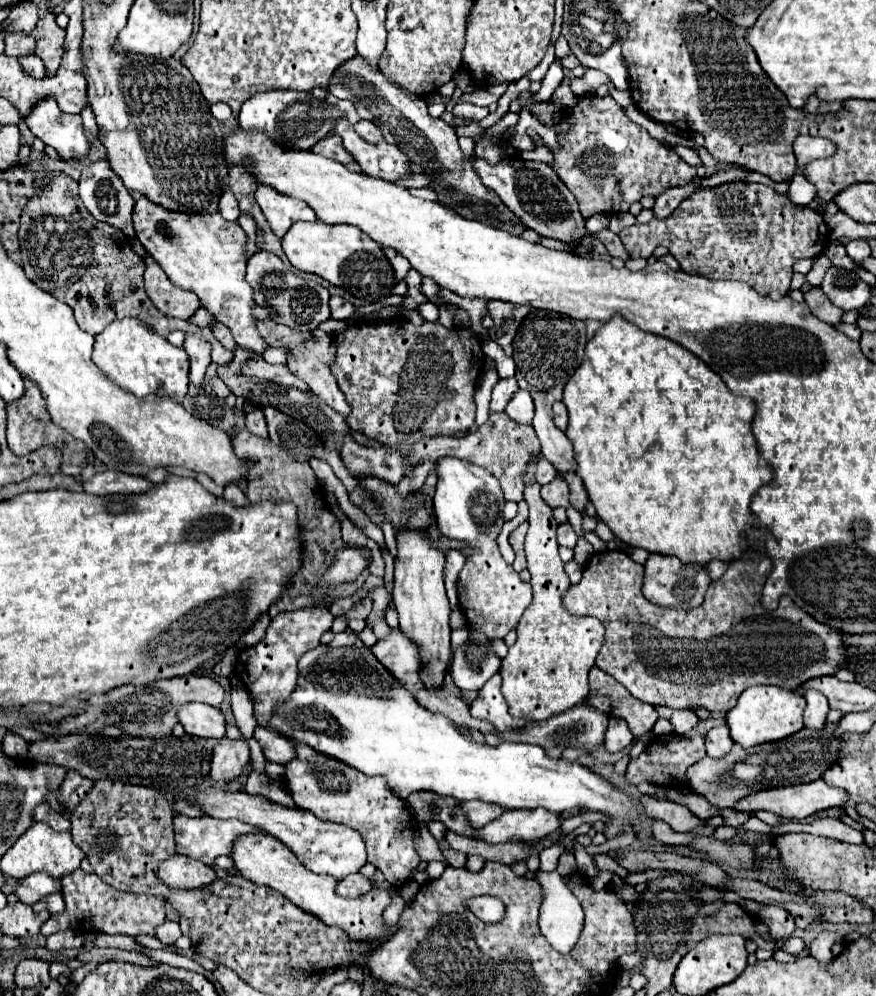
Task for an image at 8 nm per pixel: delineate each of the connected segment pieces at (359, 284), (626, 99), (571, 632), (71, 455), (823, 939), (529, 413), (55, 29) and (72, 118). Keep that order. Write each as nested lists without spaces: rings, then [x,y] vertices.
[[[295,222],[289,232],[281,238],[283,252],[289,262],[301,270],[325,278],[329,284],[347,290],[351,296],[365,302],[379,302],[391,294],[395,284],[395,274],[387,262],[381,246],[373,242],[363,230],[349,224],[325,224],[315,222]]]
[[[607,84],[607,90],[609,90],[609,94],[615,98],[615,102],[619,104],[619,106],[631,106],[633,104],[633,98],[631,98],[631,94],[629,92],[621,92],[621,90],[617,90],[613,84]]]
[[[535,454],[535,458],[531,458],[531,462],[527,464],[527,470],[523,472],[525,502],[529,504],[529,530],[527,530],[527,538],[525,538],[525,556],[527,556],[527,568],[531,572],[533,602],[523,612],[523,616],[517,624],[517,642],[509,648],[509,654],[503,658],[501,670],[499,670],[499,674],[503,678],[501,692],[509,704],[509,714],[515,718],[529,718],[533,722],[547,720],[547,718],[561,714],[585,700],[587,690],[589,690],[587,676],[595,664],[595,656],[597,656],[599,648],[603,646],[603,624],[597,618],[575,618],[575,616],[567,614],[567,610],[563,610],[561,598],[563,598],[565,590],[569,588],[569,578],[563,570],[563,562],[557,552],[557,548],[559,548],[557,538],[555,538],[557,522],[553,518],[553,510],[543,502],[543,498],[539,494],[541,484],[535,480],[535,464],[539,462],[539,458],[541,456]]]
[[[23,378],[23,382],[25,382],[25,394],[17,402],[7,404],[7,442],[11,452],[17,456],[25,456],[41,446],[57,446],[63,452],[63,460],[65,460],[63,466],[73,466],[73,476],[79,476],[79,472],[83,470],[81,466],[87,462],[87,446],[81,440],[75,440],[63,428],[55,426],[47,412],[39,386],[29,378]]]
[[[827,930],[819,932],[819,936],[809,946],[811,956],[817,958],[819,964],[823,964],[823,966],[831,964],[831,960],[833,960],[833,956],[831,956],[831,944],[835,944],[839,940],[845,940],[845,938],[843,936],[837,936],[835,932],[827,932]]]
[[[519,390],[511,402],[507,404],[505,412],[517,422],[517,424],[531,424],[535,408],[533,408],[533,400],[531,394],[527,394],[527,390]]]
[[[47,12],[43,18],[39,18],[37,26],[29,36],[35,38],[35,56],[39,56],[45,64],[47,76],[55,76],[61,56],[63,56],[63,40],[65,40],[65,30],[57,26],[55,14]]]
[[[45,98],[43,102],[39,100],[31,114],[25,116],[25,124],[47,146],[53,146],[67,162],[83,158],[91,146],[85,136],[81,116],[61,112],[53,98]]]

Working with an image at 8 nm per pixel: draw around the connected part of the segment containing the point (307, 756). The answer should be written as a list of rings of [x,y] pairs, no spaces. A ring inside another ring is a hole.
[[[295,742],[295,748],[297,758],[285,766],[285,780],[295,806],[313,812],[321,820],[345,824],[357,830],[365,840],[369,862],[383,872],[389,884],[401,888],[399,884],[407,882],[411,872],[421,862],[419,854],[413,848],[415,820],[405,808],[405,802],[391,794],[385,778],[365,776],[363,772],[335,758],[307,748],[305,744]]]

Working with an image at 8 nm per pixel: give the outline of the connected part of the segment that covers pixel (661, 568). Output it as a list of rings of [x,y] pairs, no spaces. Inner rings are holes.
[[[651,554],[647,564],[645,564],[645,578],[643,578],[643,596],[665,608],[683,608],[691,610],[703,604],[705,590],[709,586],[709,576],[705,568],[697,566],[685,566],[679,558],[675,556],[661,556],[661,554]]]

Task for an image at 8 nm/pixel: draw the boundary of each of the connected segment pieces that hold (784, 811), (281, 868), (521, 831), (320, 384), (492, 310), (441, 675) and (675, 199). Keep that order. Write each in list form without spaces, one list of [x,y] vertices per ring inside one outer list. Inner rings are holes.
[[[821,778],[815,780],[815,782],[809,782],[809,784],[797,784],[797,786],[781,786],[781,788],[769,788],[769,790],[759,790],[759,792],[753,792],[745,798],[741,798],[737,804],[735,804],[735,810],[739,812],[757,812],[757,810],[767,810],[767,812],[773,812],[781,818],[787,818],[787,820],[803,820],[819,810],[827,810],[827,808],[833,808],[833,806],[843,806],[847,802],[847,792],[845,790],[839,790],[839,788],[831,788],[827,786]]]
[[[243,834],[243,836],[235,838],[235,844],[233,844],[229,856],[233,858],[235,868],[239,870],[239,874],[243,878],[247,878],[255,884],[261,884],[261,886],[271,886],[277,892],[283,892],[283,896],[287,900],[291,900],[299,908],[311,912],[325,924],[343,928],[351,940],[361,942],[361,940],[377,940],[377,938],[387,936],[389,928],[385,926],[383,916],[381,916],[391,903],[391,892],[387,888],[385,890],[373,888],[367,896],[361,896],[357,900],[345,900],[345,898],[337,896],[337,892],[335,892],[335,884],[337,884],[335,878],[317,876],[315,872],[309,872],[291,854],[291,850],[287,850],[287,846],[283,846],[279,840],[275,840],[267,834]]]
[[[543,808],[535,810],[507,810],[495,822],[479,828],[481,840],[489,844],[499,842],[537,842],[561,828],[563,818]]]
[[[257,320],[257,330],[259,330],[259,336],[267,342],[267,346],[289,348],[289,354],[287,354],[289,370],[297,378],[301,378],[319,398],[323,398],[333,410],[341,412],[343,416],[347,416],[351,412],[351,408],[347,406],[343,392],[339,390],[339,386],[331,374],[331,368],[329,368],[335,362],[335,340],[331,334],[327,334],[323,330],[315,330],[311,334],[299,334],[295,330],[287,330],[287,326],[277,324],[273,320]]]
[[[487,302],[489,316],[493,318],[493,328],[489,328],[489,338],[501,346],[509,346],[521,326],[523,318],[529,314],[529,306],[511,306],[511,302]]]
[[[405,530],[397,534],[397,550],[399,556],[395,560],[395,588],[393,588],[393,604],[399,614],[399,630],[407,634],[411,642],[417,644],[419,656],[423,662],[421,680],[427,690],[439,690],[443,686],[451,642],[449,642],[449,600],[443,584],[443,568],[445,554],[431,546],[429,538],[419,530]]]
[[[699,178],[687,186],[677,186],[677,188],[671,188],[671,190],[665,190],[657,200],[655,200],[655,206],[653,206],[653,214],[655,218],[667,218],[685,198],[689,198],[697,186],[699,186]]]

